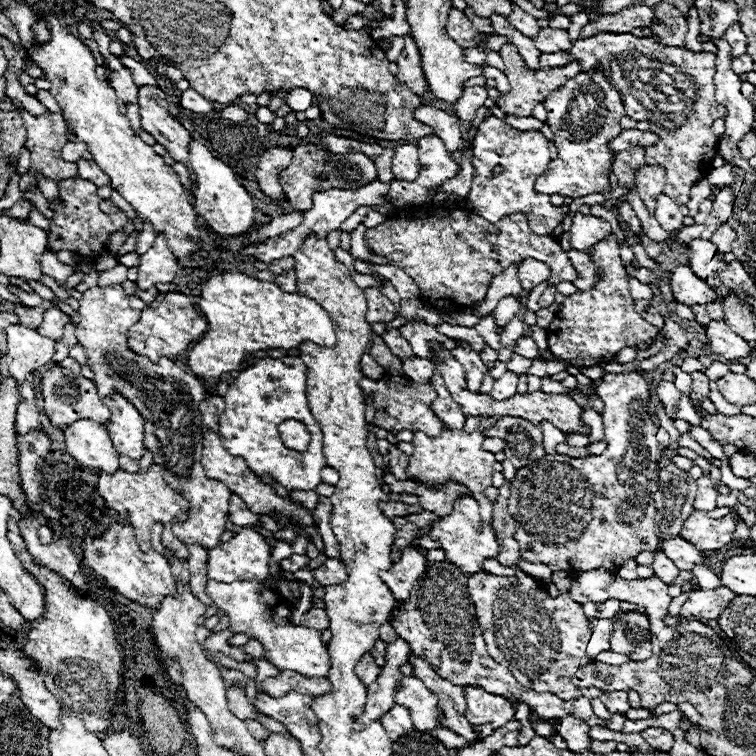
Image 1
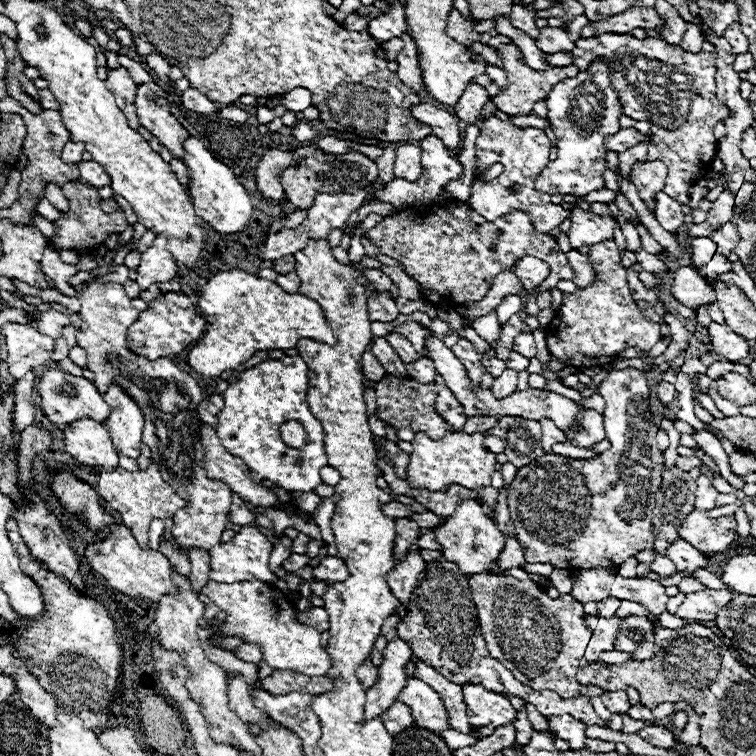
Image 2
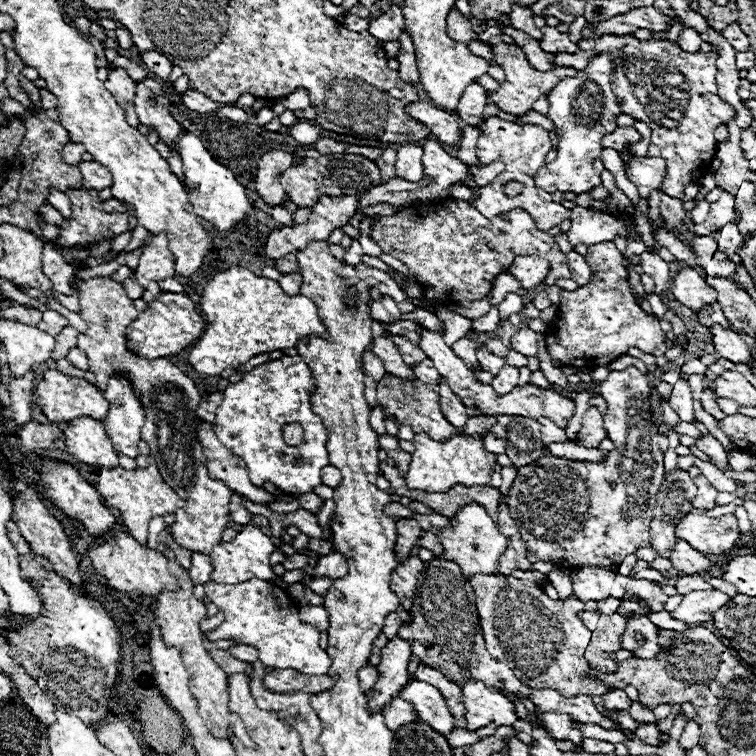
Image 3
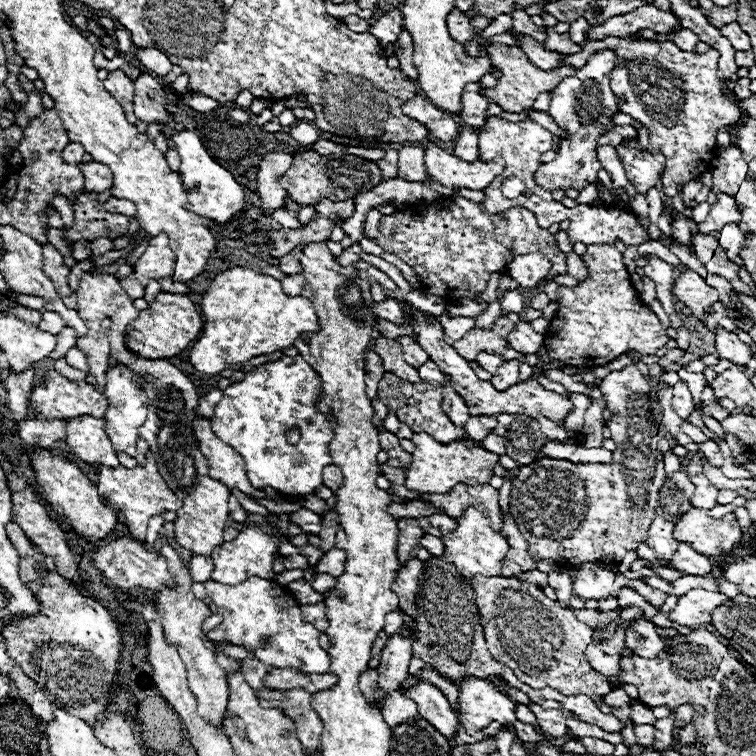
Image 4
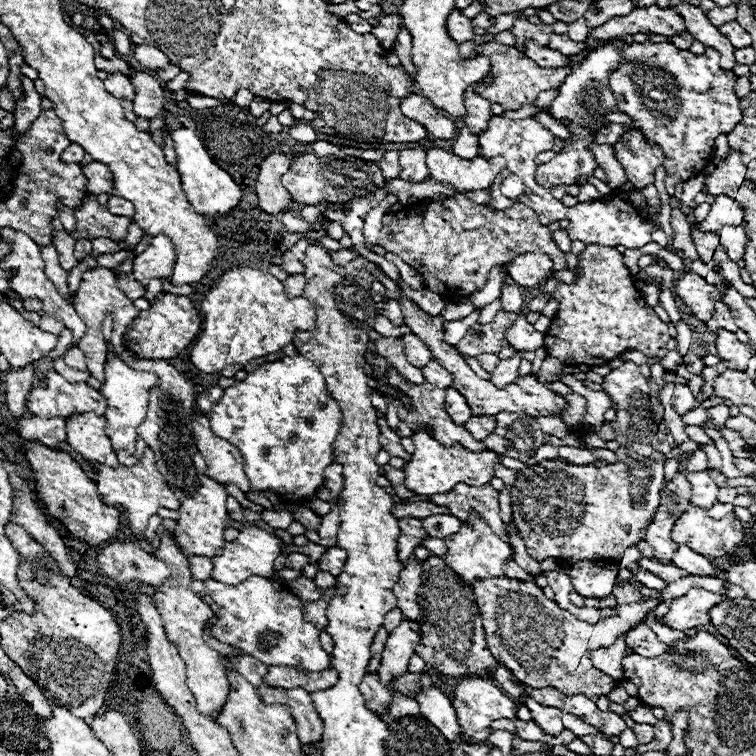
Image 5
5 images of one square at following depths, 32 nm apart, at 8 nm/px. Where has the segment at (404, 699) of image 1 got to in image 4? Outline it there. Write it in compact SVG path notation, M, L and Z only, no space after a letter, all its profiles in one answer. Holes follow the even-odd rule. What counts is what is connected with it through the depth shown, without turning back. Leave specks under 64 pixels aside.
M420 682L414 692L404 692L404 696L412 698L418 704L418 714L424 716L434 728L440 728L444 736L450 740L454 738L458 724L456 724L456 714L448 702L448 698L432 684Z

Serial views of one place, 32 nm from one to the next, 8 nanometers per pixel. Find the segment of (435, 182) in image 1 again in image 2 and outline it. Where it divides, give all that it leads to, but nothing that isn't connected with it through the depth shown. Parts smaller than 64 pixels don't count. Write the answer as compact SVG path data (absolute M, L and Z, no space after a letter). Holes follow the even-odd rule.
M426 136L426 138L420 142L420 149L422 152L421 164L424 168L420 180L408 182L401 178L394 178L386 187L374 192L374 198L376 198L378 202L391 203L398 210L414 206L412 204L430 205L434 202L436 196L446 194L444 188L446 188L446 184L448 184L450 180L458 180L458 178L464 176L464 166L462 166L456 158L452 158L452 156L448 154L448 150L444 148L444 144L442 144L436 136Z

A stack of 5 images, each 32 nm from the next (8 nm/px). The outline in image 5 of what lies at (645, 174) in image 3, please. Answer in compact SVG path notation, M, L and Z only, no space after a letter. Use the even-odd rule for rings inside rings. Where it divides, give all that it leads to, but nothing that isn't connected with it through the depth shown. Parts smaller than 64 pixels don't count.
M630 128L614 144L618 162L622 164L626 178L640 190L654 184L654 170L662 164L664 154L658 144L650 144L648 138L638 128Z

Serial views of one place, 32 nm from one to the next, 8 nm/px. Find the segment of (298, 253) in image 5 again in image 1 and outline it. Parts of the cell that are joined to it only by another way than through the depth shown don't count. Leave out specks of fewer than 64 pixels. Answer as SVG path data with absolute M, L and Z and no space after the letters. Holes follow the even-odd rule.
M292 256L274 260L274 262L268 266L268 270L270 270L272 274L284 274L284 272L288 272L288 270L292 270L292 268L294 268L294 258L292 258Z

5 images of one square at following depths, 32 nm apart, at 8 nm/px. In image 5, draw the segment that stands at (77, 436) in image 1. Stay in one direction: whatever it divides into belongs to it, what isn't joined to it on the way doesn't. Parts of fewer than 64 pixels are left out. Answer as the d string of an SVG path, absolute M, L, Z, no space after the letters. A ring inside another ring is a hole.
M94 412L72 414L66 418L66 442L88 462L116 466L118 458L106 436L106 418Z

